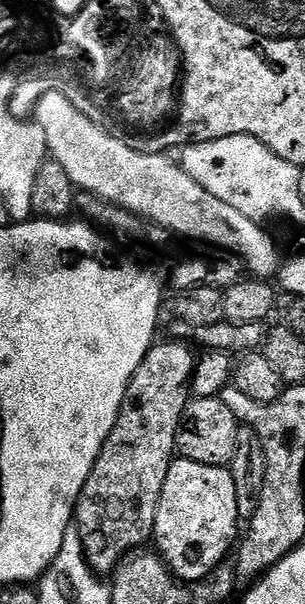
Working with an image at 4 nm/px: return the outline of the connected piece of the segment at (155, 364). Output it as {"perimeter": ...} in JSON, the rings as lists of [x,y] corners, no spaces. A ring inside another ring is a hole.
{"perimeter":[[[168,340],[162,345],[161,342],[154,344],[135,371],[121,404],[119,419],[107,443],[103,443],[103,451],[99,459],[95,459],[95,467],[77,500],[75,528],[83,543],[87,563],[98,575],[112,574],[130,553],[138,552],[142,547],[148,546],[145,544],[153,541],[159,495],[163,491],[163,483],[167,483],[169,465],[177,453],[179,423],[191,400],[193,369],[197,365],[197,357],[192,353],[194,350],[184,340]]]}

